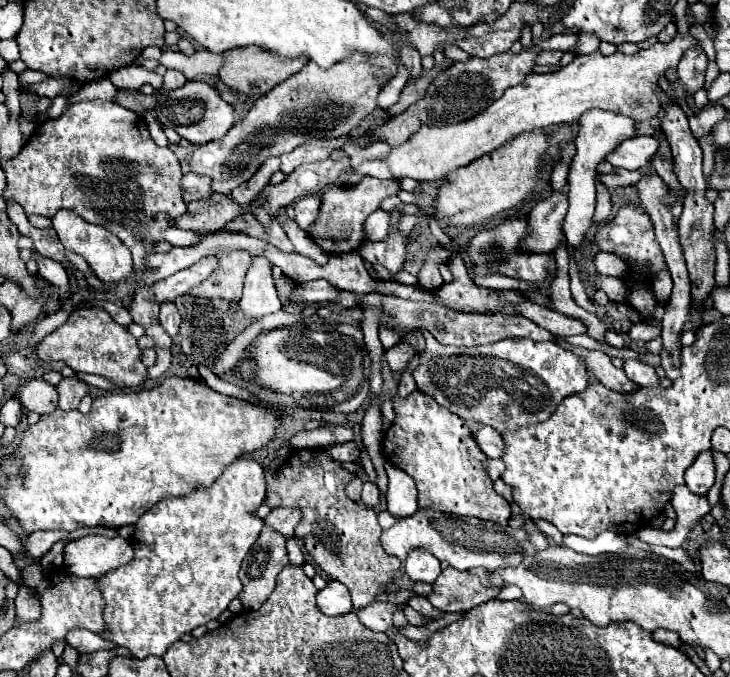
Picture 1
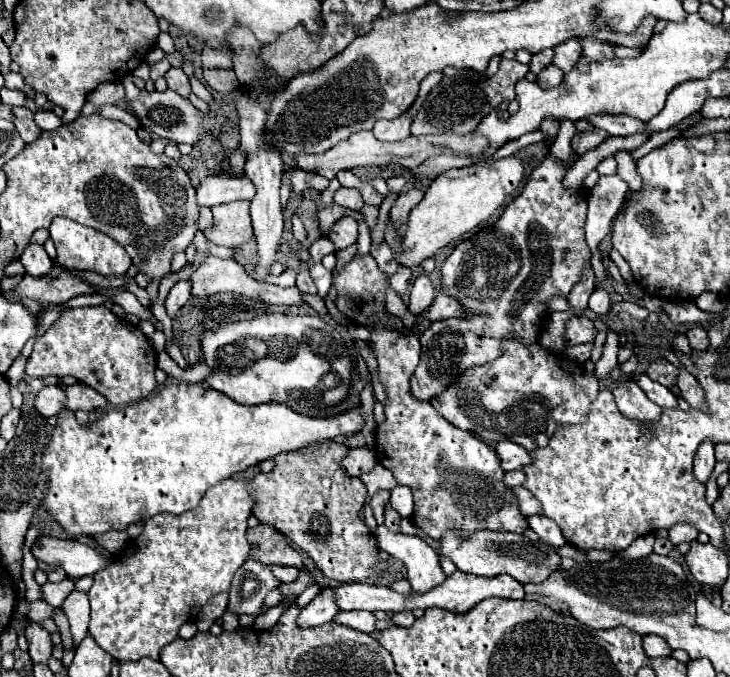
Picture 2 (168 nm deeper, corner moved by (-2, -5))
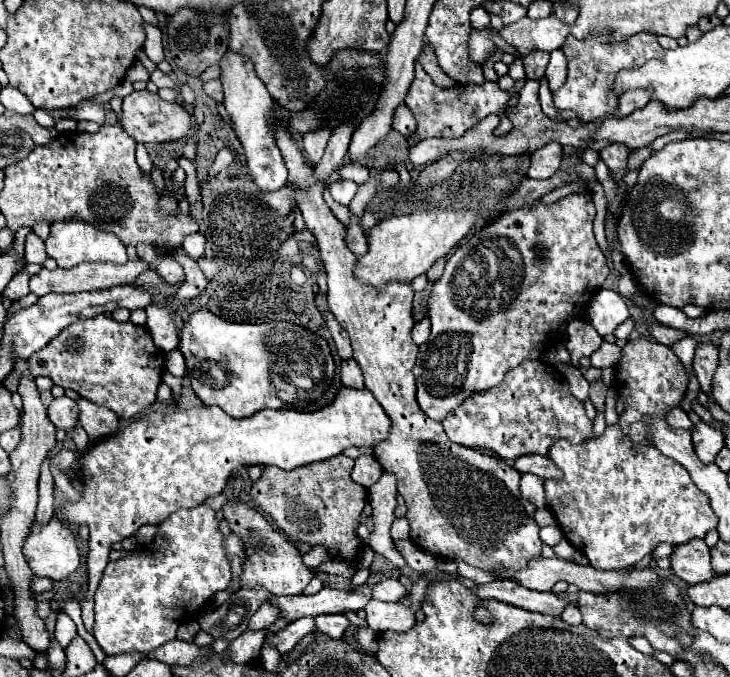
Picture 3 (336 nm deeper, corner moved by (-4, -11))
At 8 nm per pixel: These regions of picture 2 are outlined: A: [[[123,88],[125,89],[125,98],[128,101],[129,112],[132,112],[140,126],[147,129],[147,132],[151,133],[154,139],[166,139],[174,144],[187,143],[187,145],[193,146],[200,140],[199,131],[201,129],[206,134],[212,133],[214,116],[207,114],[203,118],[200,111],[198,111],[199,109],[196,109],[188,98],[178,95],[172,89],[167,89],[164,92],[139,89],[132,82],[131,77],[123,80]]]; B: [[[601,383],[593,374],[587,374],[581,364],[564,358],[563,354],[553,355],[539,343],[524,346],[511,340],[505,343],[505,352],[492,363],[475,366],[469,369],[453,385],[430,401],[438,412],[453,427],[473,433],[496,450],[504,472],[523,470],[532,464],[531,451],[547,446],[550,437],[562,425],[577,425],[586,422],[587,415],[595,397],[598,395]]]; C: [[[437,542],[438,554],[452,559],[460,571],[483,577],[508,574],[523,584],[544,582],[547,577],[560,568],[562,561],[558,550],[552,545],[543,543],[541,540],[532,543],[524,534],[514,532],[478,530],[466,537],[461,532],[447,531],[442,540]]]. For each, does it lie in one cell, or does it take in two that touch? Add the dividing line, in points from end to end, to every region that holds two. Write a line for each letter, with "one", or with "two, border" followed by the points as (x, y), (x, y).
A: one
B: two, border (493, 445), (499, 440), (512, 440), (529, 452)
C: one

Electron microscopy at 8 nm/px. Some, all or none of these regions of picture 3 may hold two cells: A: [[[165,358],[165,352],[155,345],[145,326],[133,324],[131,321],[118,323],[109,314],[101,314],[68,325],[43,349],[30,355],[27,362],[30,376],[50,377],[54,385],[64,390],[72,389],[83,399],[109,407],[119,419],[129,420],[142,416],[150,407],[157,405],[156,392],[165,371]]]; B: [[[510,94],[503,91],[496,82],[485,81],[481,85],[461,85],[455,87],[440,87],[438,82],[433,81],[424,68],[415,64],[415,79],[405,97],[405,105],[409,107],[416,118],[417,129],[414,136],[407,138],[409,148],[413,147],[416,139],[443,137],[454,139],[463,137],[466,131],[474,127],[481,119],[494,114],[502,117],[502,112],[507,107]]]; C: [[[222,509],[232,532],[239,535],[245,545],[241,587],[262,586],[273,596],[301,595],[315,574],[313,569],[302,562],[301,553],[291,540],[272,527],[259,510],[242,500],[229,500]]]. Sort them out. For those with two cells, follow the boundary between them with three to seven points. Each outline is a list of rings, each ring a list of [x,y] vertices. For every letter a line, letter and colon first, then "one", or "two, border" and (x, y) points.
A: one
B: one
C: one

